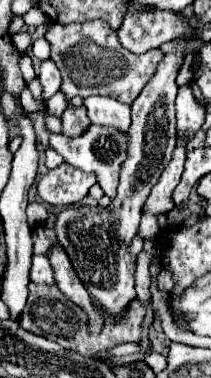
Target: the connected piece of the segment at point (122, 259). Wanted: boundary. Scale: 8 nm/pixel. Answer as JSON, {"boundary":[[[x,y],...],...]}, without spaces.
{"boundary":[[[166,53],[156,69],[156,75],[142,89],[138,99],[132,103],[132,125],[128,129],[130,147],[128,161],[120,173],[118,193],[108,207],[84,207],[62,209],[56,219],[56,235],[66,255],[72,261],[72,267],[78,279],[88,289],[90,297],[98,307],[102,307],[112,317],[122,317],[128,305],[136,299],[134,289],[134,271],[136,255],[130,251],[130,241],[138,233],[142,205],[150,195],[152,185],[160,179],[164,167],[172,159],[176,143],[176,117],[174,117],[174,99],[178,93],[176,75],[184,63],[184,53]]]}

